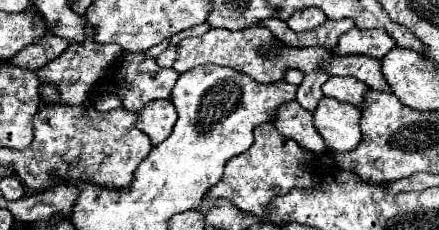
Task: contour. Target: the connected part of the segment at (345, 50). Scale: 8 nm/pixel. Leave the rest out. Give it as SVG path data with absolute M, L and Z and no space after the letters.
M351 28L339 38L337 54L339 56L369 56L381 60L391 48L395 48L395 42L391 40L385 30L357 30Z

